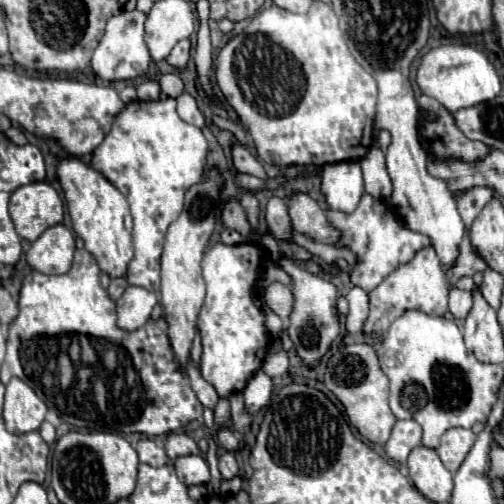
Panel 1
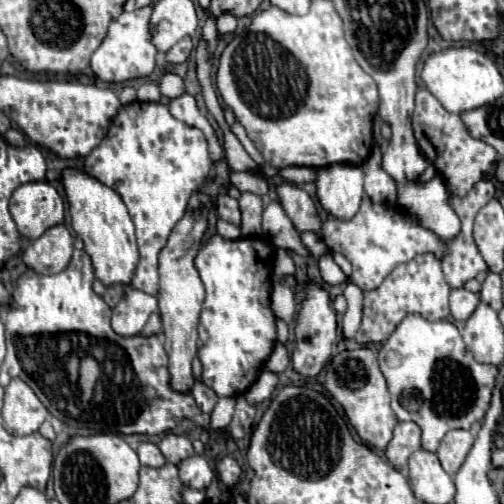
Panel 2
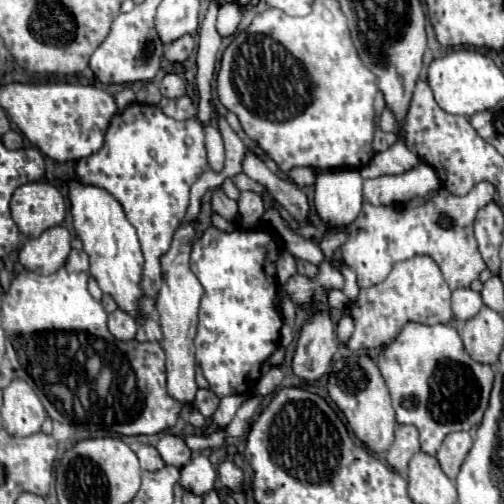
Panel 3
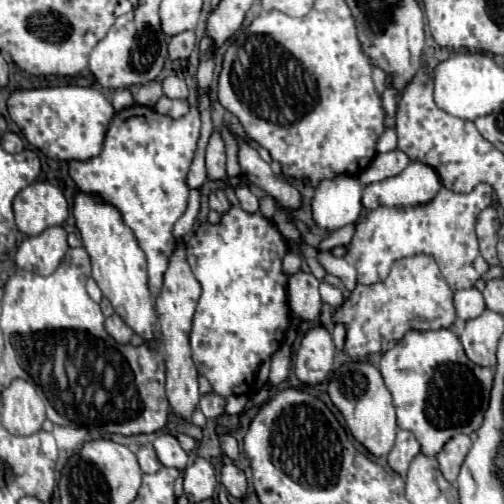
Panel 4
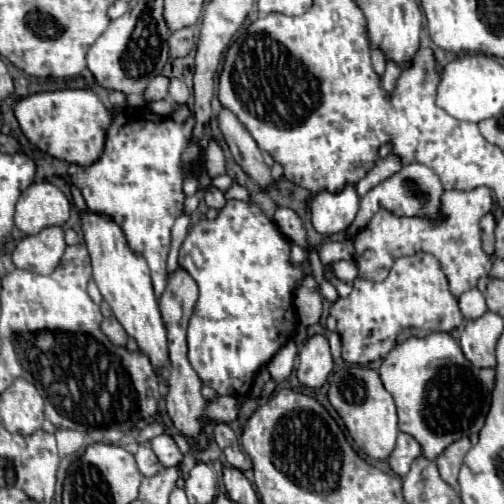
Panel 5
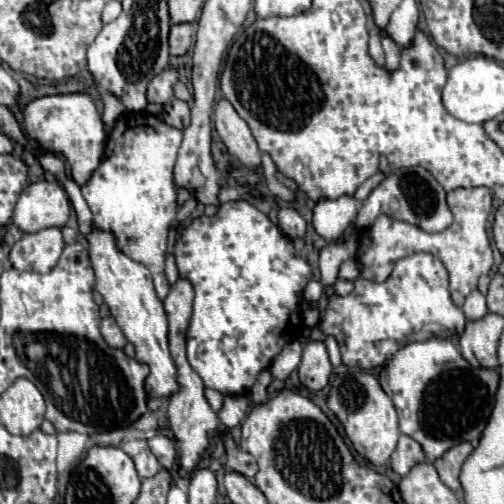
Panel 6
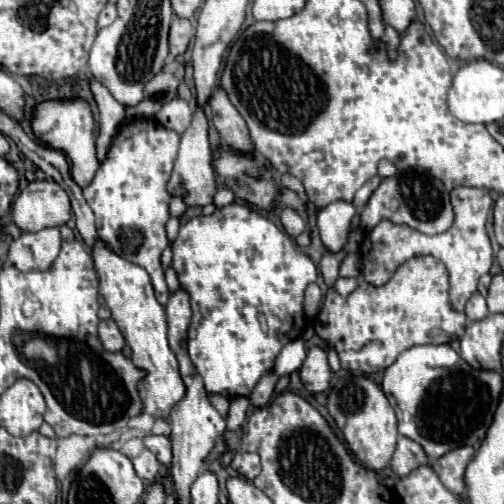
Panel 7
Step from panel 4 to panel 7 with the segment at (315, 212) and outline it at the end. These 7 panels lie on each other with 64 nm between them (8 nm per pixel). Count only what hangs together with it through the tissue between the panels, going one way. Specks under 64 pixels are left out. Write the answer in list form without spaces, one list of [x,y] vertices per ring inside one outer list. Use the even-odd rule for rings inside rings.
[[[332,202],[326,208],[318,210],[318,230],[322,244],[328,252],[340,252],[348,242],[350,222],[356,214],[356,208],[350,202]]]

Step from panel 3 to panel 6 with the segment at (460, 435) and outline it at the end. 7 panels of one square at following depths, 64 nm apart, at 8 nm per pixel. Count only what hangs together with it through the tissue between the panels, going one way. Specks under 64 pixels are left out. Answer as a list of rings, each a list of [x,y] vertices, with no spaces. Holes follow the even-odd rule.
[[[462,442],[462,444],[458,444],[458,446],[452,446],[444,456],[440,456],[440,458],[434,462],[434,468],[436,468],[440,480],[442,480],[448,488],[452,488],[454,492],[462,488],[462,486],[460,486],[460,480],[458,480],[460,468],[462,468],[464,460],[472,454],[472,450],[474,450],[474,448],[472,448],[470,442]]]

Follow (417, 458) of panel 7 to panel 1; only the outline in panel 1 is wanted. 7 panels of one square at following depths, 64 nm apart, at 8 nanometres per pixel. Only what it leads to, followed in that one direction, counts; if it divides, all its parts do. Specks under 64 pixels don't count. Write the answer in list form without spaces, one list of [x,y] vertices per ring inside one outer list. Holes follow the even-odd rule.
[[[398,420],[392,428],[390,440],[384,446],[386,456],[402,464],[406,462],[412,448],[420,446],[420,440],[422,440],[422,428],[414,420]]]

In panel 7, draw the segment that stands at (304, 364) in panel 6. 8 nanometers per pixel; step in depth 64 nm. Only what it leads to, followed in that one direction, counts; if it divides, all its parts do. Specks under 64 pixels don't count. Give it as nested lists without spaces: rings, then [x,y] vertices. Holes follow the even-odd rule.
[[[310,348],[308,356],[300,368],[300,378],[302,384],[306,386],[308,392],[324,392],[330,384],[332,370],[326,360],[326,352],[322,348]]]

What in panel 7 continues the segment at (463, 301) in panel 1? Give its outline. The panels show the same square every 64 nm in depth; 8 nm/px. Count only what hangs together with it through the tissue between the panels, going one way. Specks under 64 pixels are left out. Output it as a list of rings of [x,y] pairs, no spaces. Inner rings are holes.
[[[476,292],[476,294],[468,300],[468,304],[466,304],[466,316],[468,316],[468,320],[482,320],[482,318],[486,318],[486,316],[488,316],[486,298]]]

